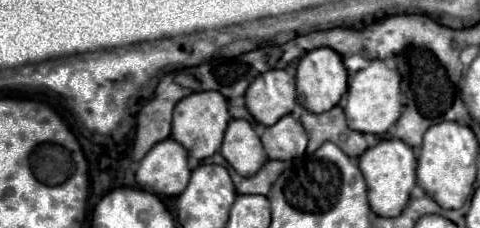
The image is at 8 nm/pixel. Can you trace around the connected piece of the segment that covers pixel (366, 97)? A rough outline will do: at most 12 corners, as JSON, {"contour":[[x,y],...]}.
{"contour":[[371,60],[349,78],[345,116],[383,134],[401,114],[399,72]]}

